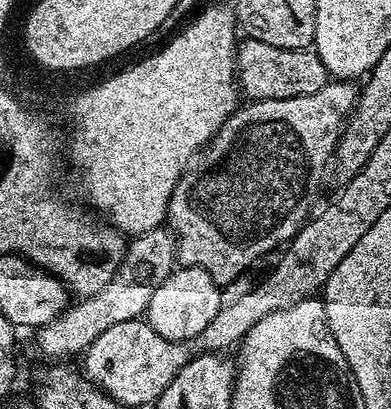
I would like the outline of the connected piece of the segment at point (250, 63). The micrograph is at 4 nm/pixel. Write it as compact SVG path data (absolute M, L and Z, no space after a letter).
M245 38L237 46L238 87L252 99L284 99L306 97L330 82L328 70L312 49L278 49L266 41Z

